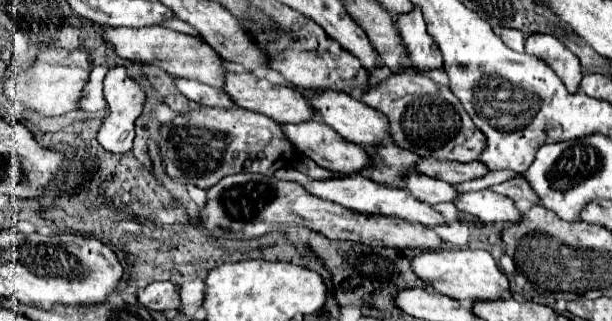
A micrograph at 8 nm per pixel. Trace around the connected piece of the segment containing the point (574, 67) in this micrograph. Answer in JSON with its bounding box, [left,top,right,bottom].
[525,35,583,93]

